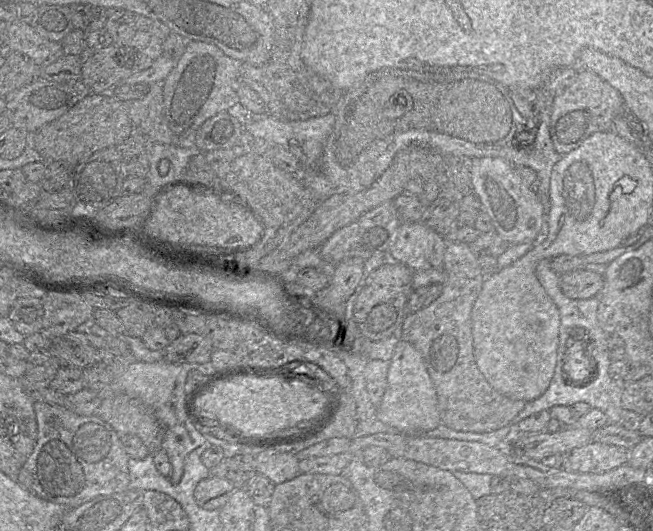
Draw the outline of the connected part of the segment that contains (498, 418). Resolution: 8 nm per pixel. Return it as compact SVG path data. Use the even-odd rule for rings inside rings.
M449 275L441 295L429 306L414 313L407 313L402 324L402 340L411 343L421 354L436 389L441 423L457 431L486 433L498 430L509 426L526 406L525 401L506 397L491 387L475 361L471 313L484 277L466 278Z

